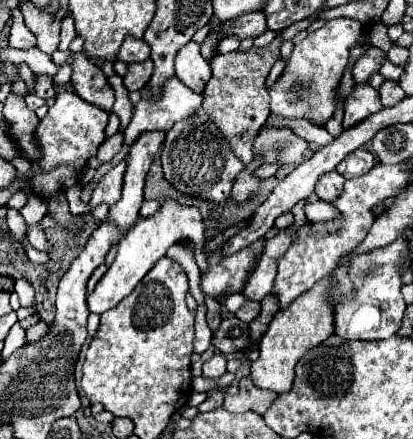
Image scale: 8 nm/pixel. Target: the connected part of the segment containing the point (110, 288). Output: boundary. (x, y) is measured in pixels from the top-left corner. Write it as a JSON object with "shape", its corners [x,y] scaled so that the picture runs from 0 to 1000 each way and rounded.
{"shape":[[[400,453],[390,462],[390,472],[380,476],[375,494],[351,494],[351,499],[337,499],[312,526],[308,535],[288,549],[283,558],[283,585],[274,595],[274,604],[264,608],[264,617],[240,636],[230,663],[211,677],[211,695],[215,695],[215,708],[230,708],[230,713],[249,713],[249,708],[264,708],[274,704],[298,677],[308,677],[327,649],[351,631],[351,622],[404,576],[404,567],[443,544],[462,544],[472,554],[472,567],[477,567],[479,588],[475,599],[484,617],[501,613],[501,597],[496,579],[492,576],[492,526],[496,526],[496,508],[492,508],[492,494],[482,485],[477,472],[453,472],[453,467],[438,467],[429,462],[424,453]]]}

